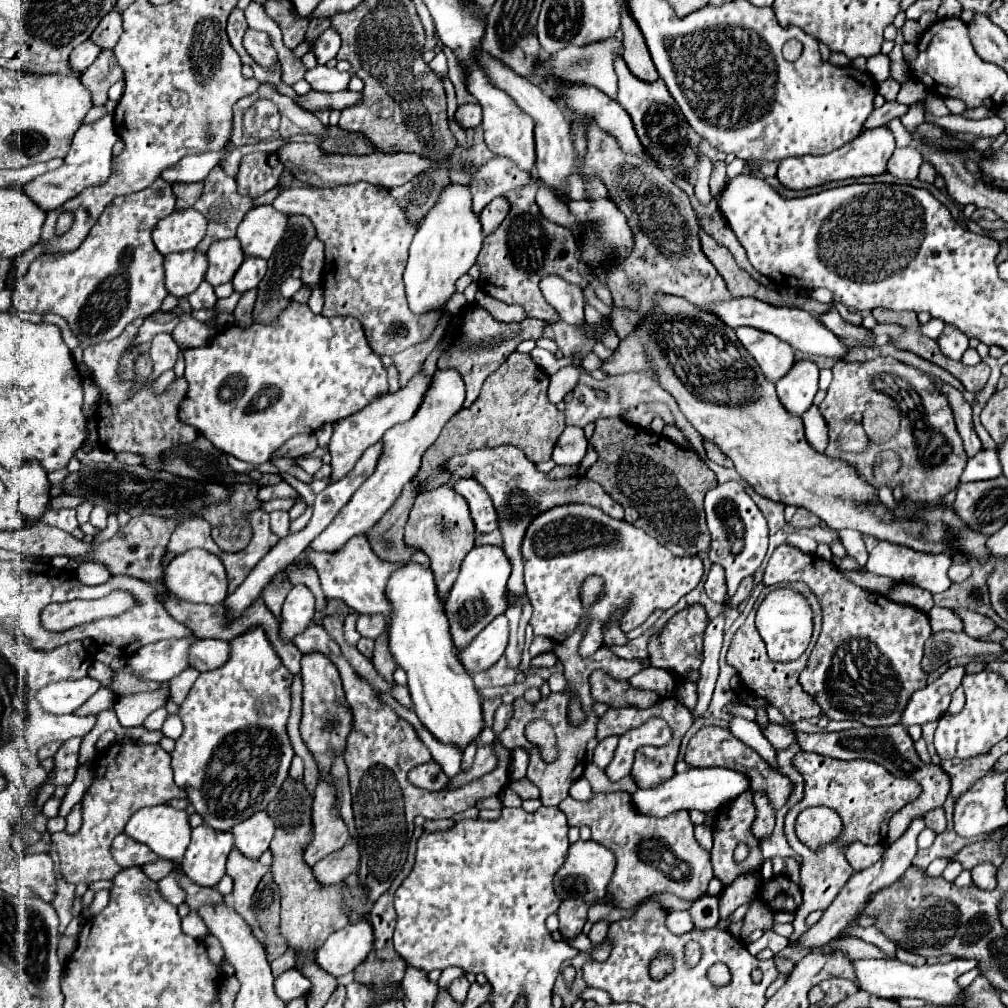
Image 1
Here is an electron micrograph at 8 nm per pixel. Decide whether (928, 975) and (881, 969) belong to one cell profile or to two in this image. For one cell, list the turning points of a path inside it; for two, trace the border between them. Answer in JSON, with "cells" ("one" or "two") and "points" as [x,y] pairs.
{"cells":"one","points":[[902,976]]}

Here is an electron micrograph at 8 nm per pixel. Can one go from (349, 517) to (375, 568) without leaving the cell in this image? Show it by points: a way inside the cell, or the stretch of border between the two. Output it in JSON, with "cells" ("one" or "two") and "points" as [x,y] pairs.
{"cells":"two","points":[[308,549],[314,549],[317,551],[337,552],[340,548],[343,548],[343,545],[346,544],[346,542],[350,538],[366,533]]}

